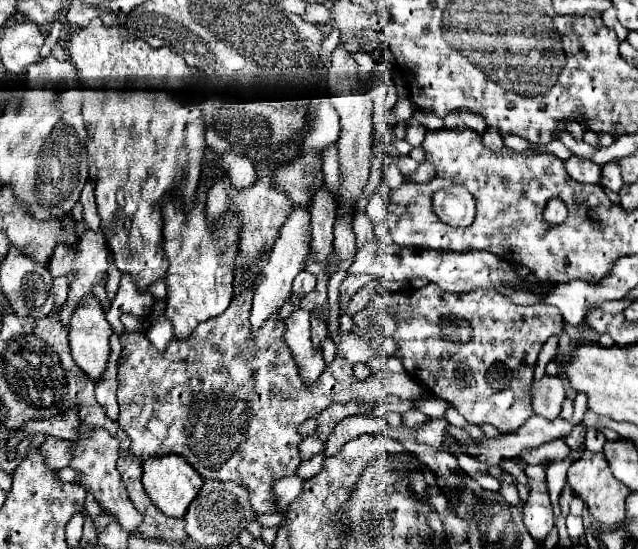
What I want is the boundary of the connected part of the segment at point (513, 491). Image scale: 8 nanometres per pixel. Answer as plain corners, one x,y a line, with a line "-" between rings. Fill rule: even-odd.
503,482
501,488
499,488
499,494
501,494
509,504
517,504
517,506
521,506
519,496
517,496
517,486
515,486
515,484
507,484
507,482

